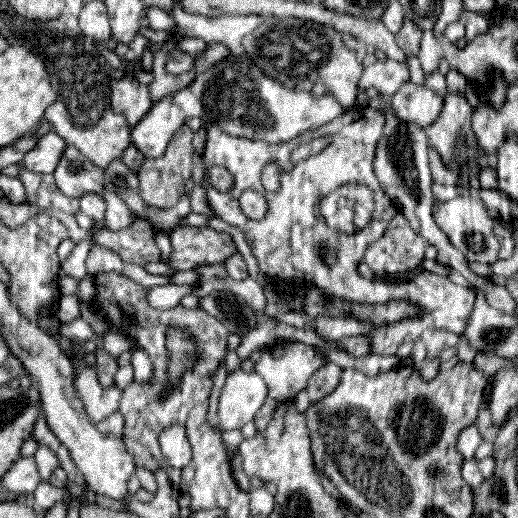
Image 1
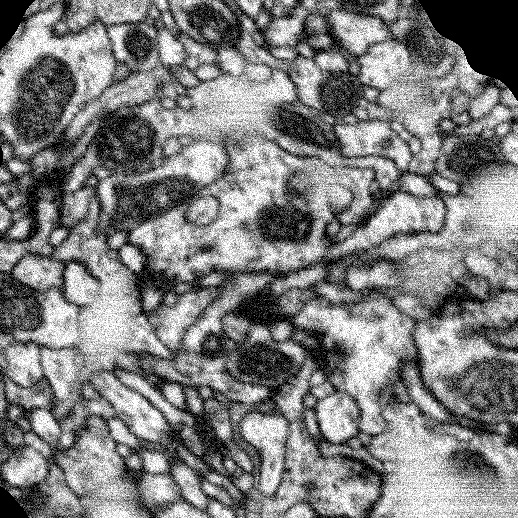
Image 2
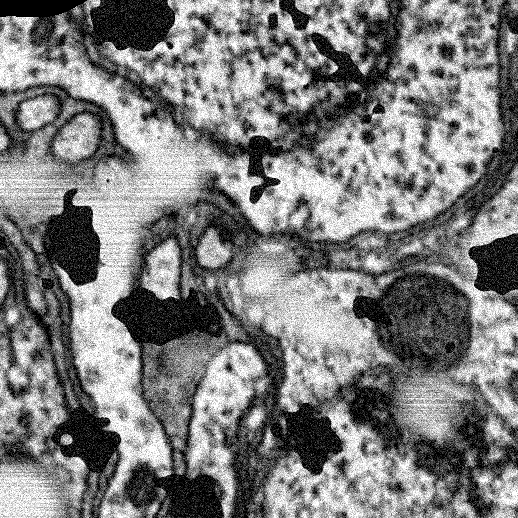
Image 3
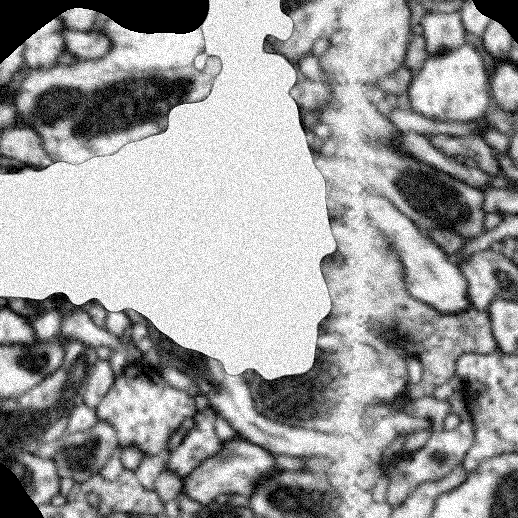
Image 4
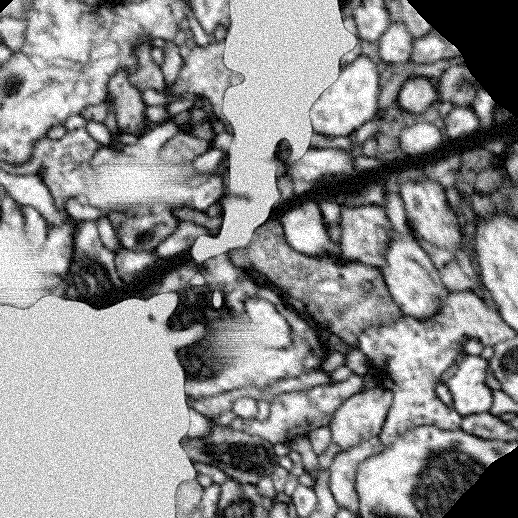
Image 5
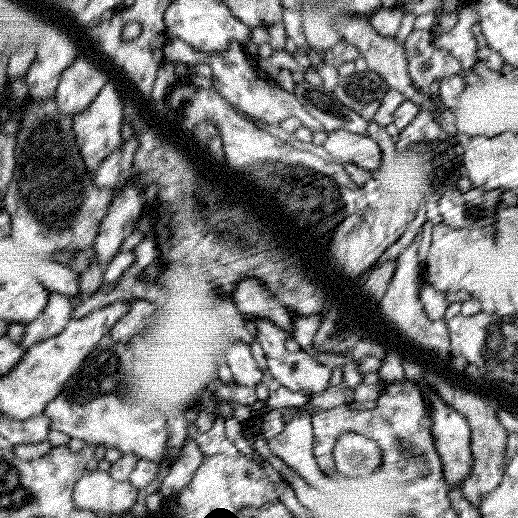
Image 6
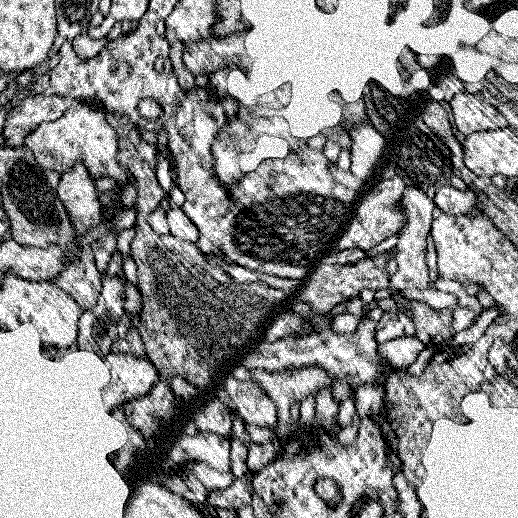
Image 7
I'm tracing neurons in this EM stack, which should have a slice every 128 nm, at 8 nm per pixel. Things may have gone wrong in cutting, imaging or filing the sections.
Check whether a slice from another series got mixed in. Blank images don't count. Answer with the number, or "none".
3

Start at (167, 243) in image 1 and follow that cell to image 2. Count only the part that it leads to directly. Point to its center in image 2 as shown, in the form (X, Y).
(195, 400)

